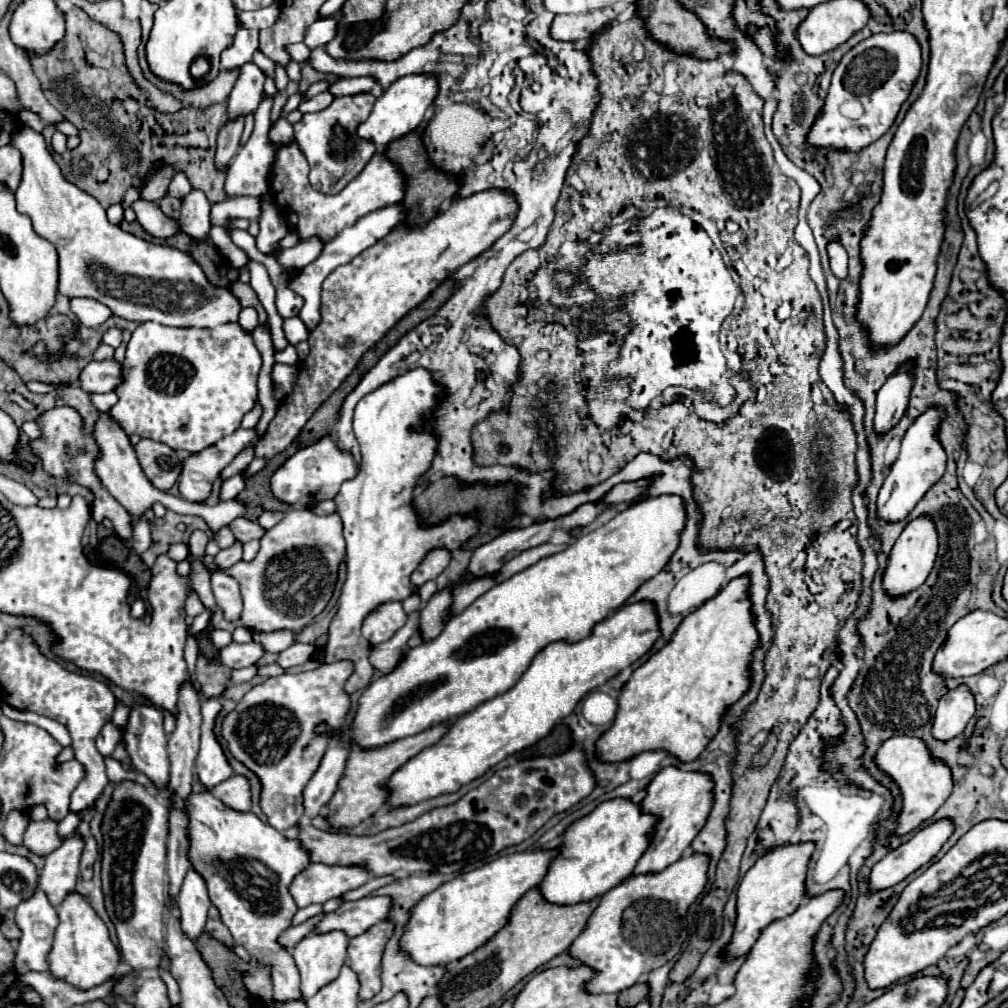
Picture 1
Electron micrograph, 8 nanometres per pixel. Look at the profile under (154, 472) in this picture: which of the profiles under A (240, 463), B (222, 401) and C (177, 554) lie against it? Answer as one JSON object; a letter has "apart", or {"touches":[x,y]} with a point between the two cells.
{"A":"apart","B":{"touches":[159,441]},"C":"apart"}

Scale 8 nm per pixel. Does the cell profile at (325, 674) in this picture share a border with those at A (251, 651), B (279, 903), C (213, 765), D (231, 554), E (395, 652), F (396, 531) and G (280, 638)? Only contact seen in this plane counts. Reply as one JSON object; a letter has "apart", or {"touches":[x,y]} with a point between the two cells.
{"A":"apart","B":{"touches":[273,826]},"C":{"touches":[222,741]},"D":"apart","E":"apart","F":{"touches":[348,676]},"G":"apart"}

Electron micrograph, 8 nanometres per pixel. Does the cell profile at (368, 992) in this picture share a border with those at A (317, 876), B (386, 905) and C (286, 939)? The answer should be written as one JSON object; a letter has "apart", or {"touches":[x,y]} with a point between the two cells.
{"A":"apart","B":{"touches":[369,929]},"C":"apart"}

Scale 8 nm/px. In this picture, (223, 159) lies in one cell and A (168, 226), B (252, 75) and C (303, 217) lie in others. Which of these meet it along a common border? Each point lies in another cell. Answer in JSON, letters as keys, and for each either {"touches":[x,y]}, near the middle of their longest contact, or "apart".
{"A":"apart","B":{"touches":[236,116]},"C":"apart"}

